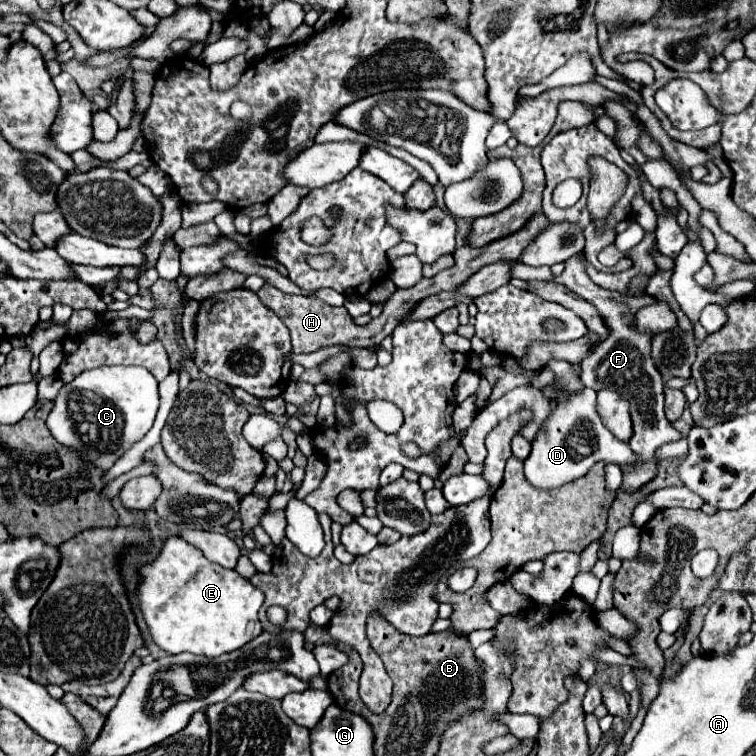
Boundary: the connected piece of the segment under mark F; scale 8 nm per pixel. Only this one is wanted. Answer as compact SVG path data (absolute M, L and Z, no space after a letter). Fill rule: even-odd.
M575 255L573 259L565 261L565 271L558 277L552 275L550 267L531 267L521 263L511 264L511 276L525 281L529 280L543 280L552 281L553 283L561 283L567 289L571 289L573 293L581 295L585 301L593 303L601 317L605 319L607 327L611 329L609 339L605 339L583 363L583 371L581 371L581 381L585 387L591 389L613 389L621 395L627 397L627 401L631 403L631 419L633 419L633 437L629 439L629 447L631 451L637 455L637 461L633 463L623 463L623 481L621 481L621 491L625 493L633 493L637 489L641 489L643 485L647 485L651 479L655 479L657 475L657 449L665 443L673 443L681 439L681 433L667 421L665 413L663 413L663 377L657 371L653 357L651 357L651 339L653 335L645 335L643 331L637 331L633 327L633 319L635 313L641 307L647 307L649 303L655 303L653 297L649 295L639 295L639 297L629 297L629 295L621 295L617 291L609 291L603 287L597 287L585 273L585 267L581 267L581 259L585 255ZM631 465L639 465L639 469L631 471Z

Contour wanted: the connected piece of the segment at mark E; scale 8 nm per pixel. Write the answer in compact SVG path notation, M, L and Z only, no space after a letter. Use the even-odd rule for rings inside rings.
M171 537L165 543L159 559L155 559L151 565L141 567L141 575L143 575L143 583L139 587L141 611L145 615L145 621L155 643L171 655L187 651L203 657L217 657L241 649L245 643L249 643L263 631L259 621L259 609L265 599L263 593L257 587L253 587L249 579L241 577L237 571L225 569L209 561L195 545L189 545L181 537Z

